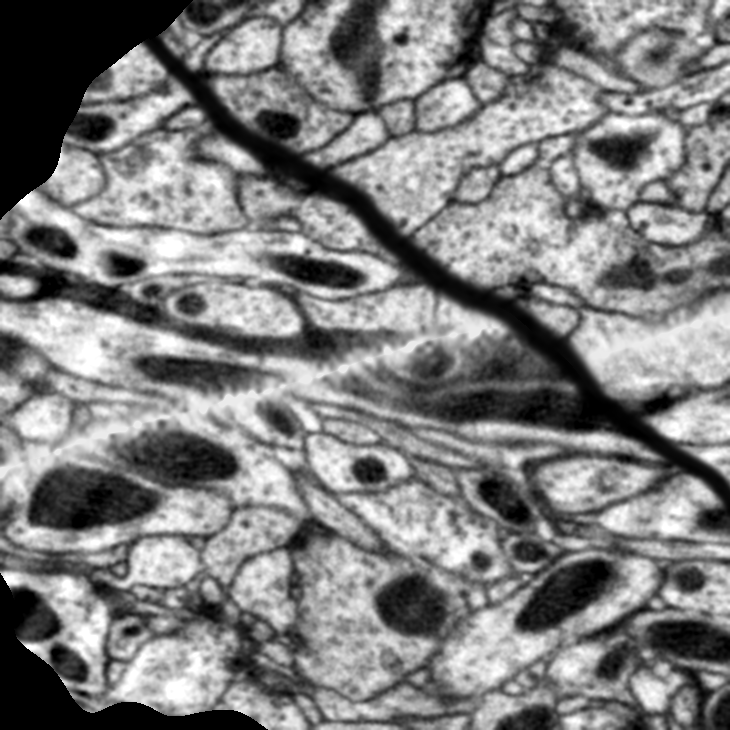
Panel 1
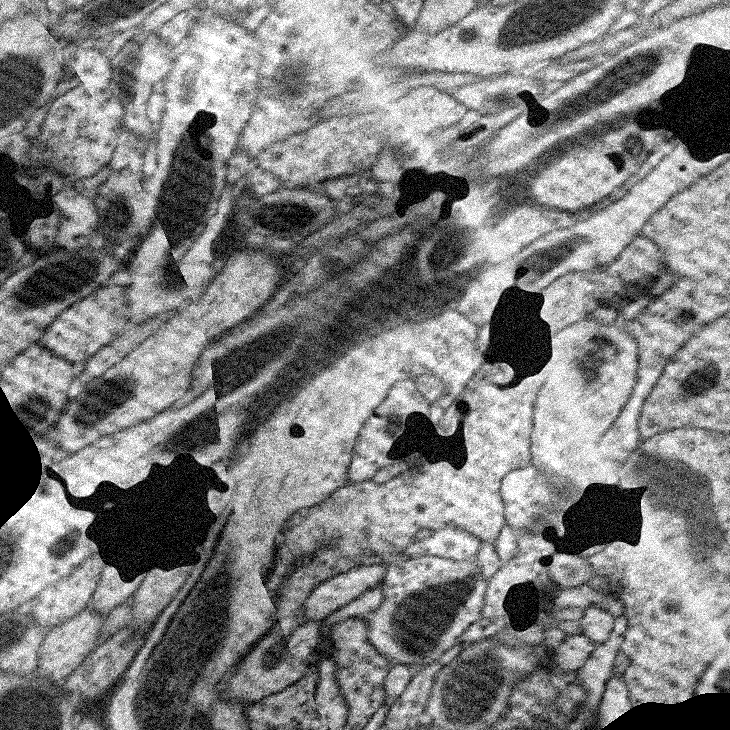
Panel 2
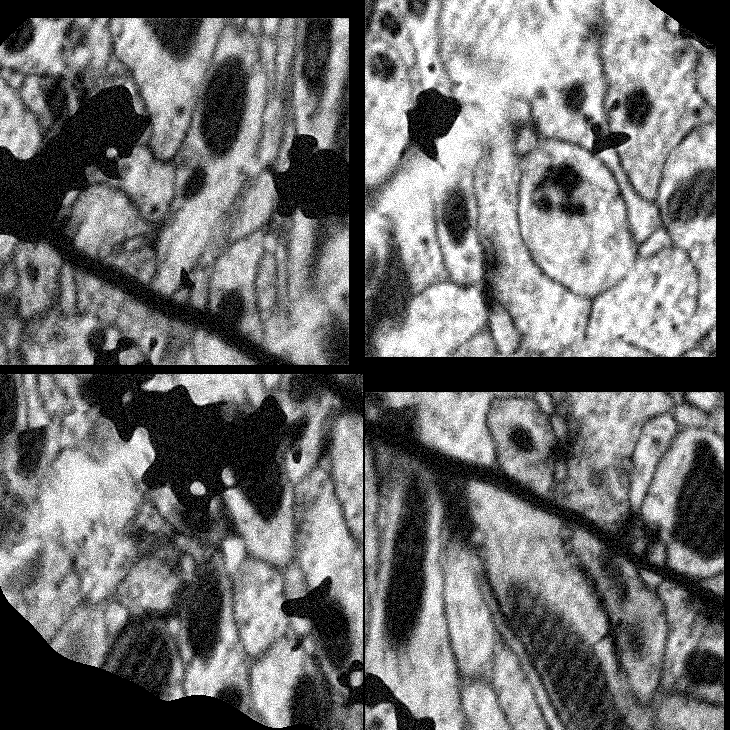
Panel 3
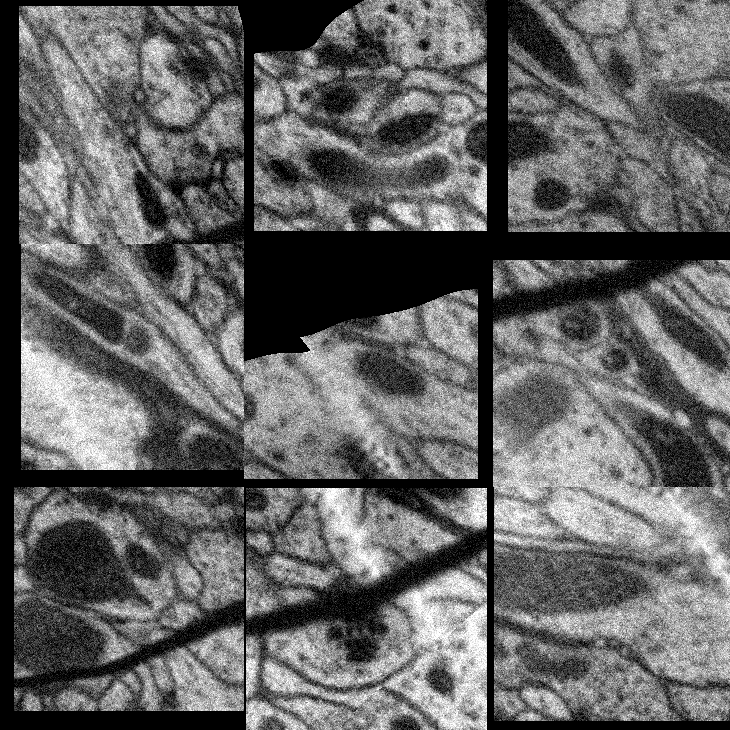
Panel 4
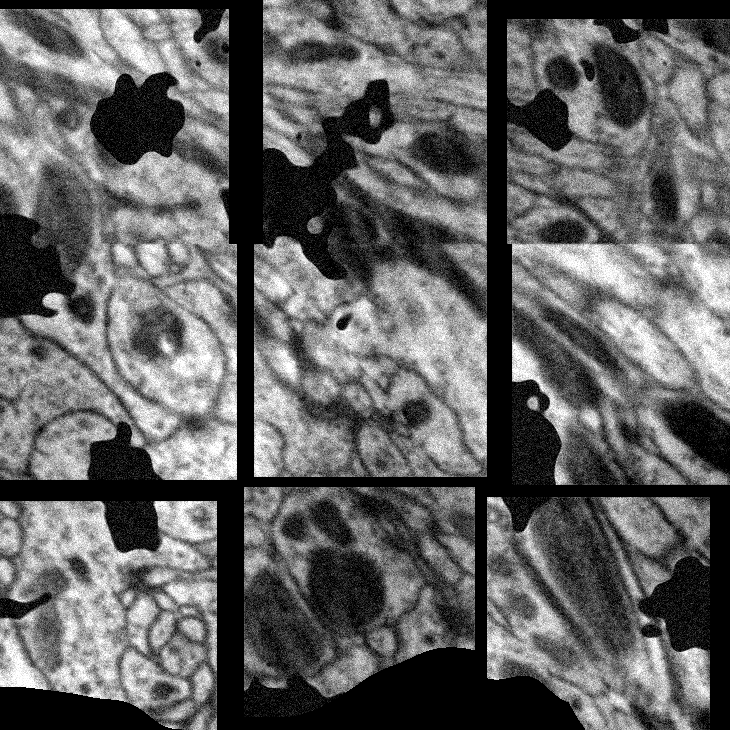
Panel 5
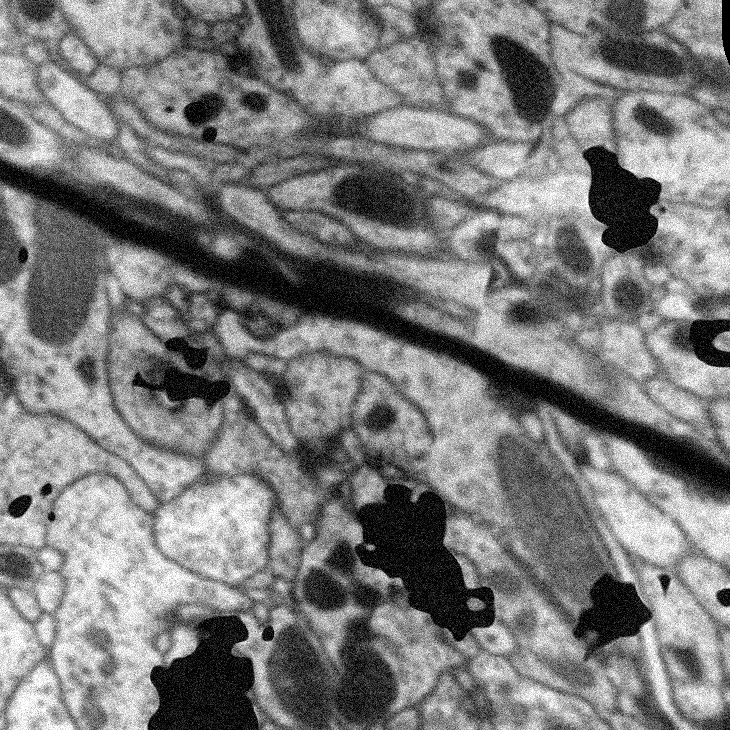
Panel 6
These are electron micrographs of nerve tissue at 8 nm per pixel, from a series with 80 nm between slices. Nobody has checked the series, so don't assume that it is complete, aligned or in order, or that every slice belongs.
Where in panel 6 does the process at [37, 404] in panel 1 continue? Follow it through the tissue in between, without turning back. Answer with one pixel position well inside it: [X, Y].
[85, 109]

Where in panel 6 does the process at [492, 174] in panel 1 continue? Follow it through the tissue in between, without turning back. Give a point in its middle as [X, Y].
[219, 527]

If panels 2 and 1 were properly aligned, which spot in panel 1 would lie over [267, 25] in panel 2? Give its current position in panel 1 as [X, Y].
[393, 667]

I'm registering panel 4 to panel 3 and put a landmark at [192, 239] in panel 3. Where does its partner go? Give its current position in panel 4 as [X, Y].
[101, 160]

